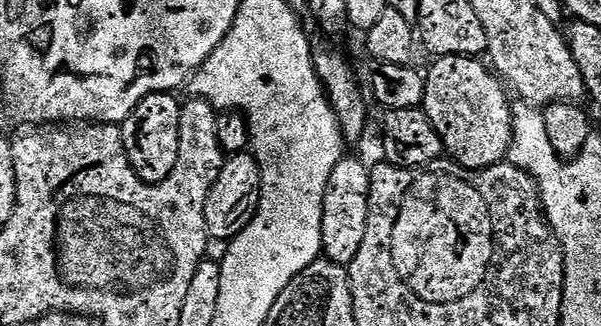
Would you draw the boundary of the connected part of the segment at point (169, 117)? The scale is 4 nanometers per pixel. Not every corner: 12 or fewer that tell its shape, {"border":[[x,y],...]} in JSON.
{"border":[[147,96],[122,125],[130,166],[160,184],[180,161],[182,104]]}

